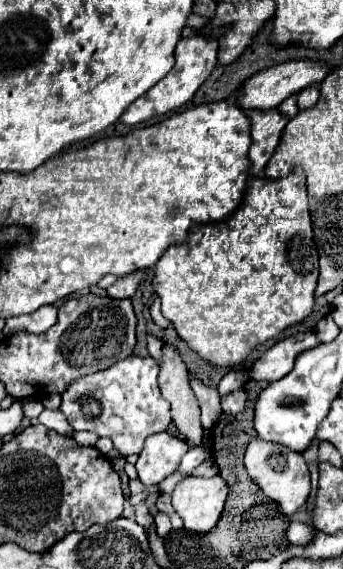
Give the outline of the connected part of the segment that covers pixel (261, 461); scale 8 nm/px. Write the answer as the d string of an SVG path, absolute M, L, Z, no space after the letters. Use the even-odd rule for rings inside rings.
M254 439L244 455L244 465L250 473L250 477L258 483L258 487L264 491L266 497L270 497L282 513L290 519L300 507L304 507L308 495L310 495L310 471L304 461L304 457L296 451L290 451L284 445L268 443L262 439Z

